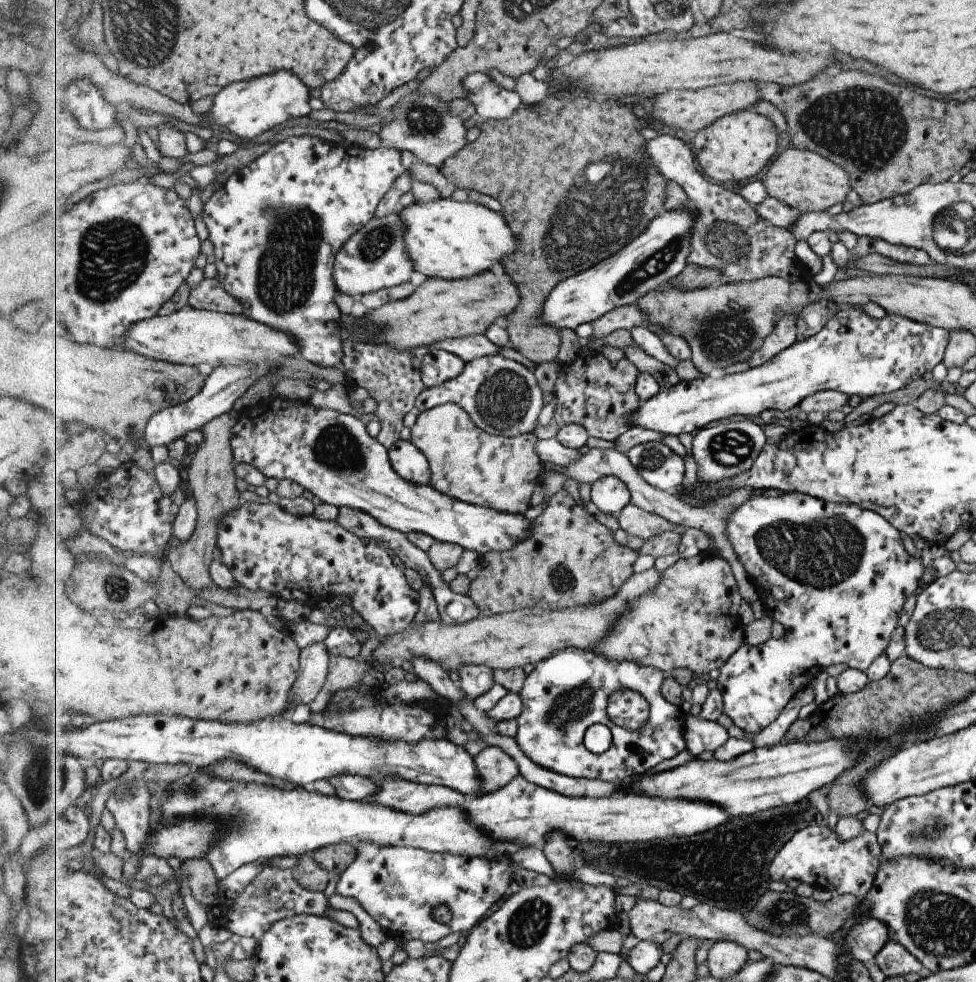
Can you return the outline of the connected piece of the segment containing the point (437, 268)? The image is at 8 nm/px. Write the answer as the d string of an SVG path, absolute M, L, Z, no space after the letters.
M441 197L435 202L414 202L403 208L399 216L405 223L404 239L406 248L415 270L423 273L427 278L457 280L491 270L495 262L503 256L513 254L518 248L519 237L514 234L507 218L500 211L494 211L483 203L461 202L452 197Z

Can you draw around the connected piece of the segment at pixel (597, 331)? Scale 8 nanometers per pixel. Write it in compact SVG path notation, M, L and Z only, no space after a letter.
M637 304L614 308L592 323L593 338L602 338L615 332L615 330L619 330L619 328L630 331L632 328L646 324L646 322L647 320Z

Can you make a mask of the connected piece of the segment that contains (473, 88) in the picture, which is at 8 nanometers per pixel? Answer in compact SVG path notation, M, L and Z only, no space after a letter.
M473 73L466 78L465 87L474 111L485 120L511 118L524 102L516 90L506 91L499 86L493 74Z

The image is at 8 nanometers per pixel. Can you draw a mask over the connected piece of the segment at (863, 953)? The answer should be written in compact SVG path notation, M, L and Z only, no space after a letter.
M859 919L845 935L849 956L867 964L889 940L886 926L877 919Z

